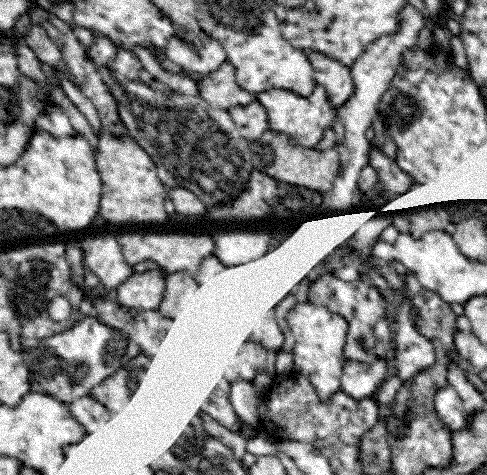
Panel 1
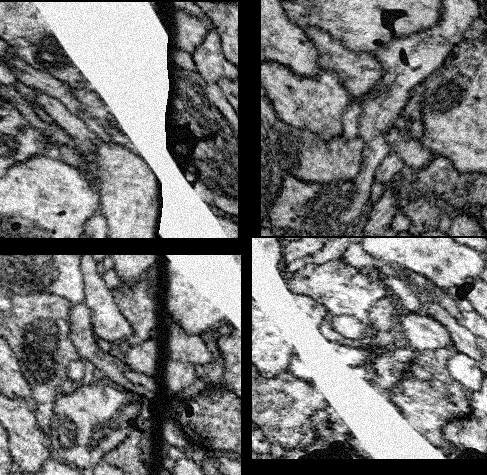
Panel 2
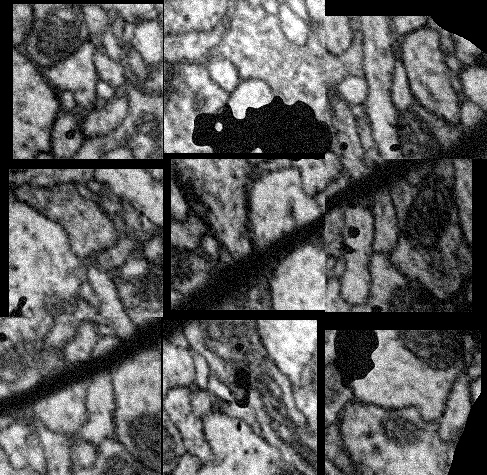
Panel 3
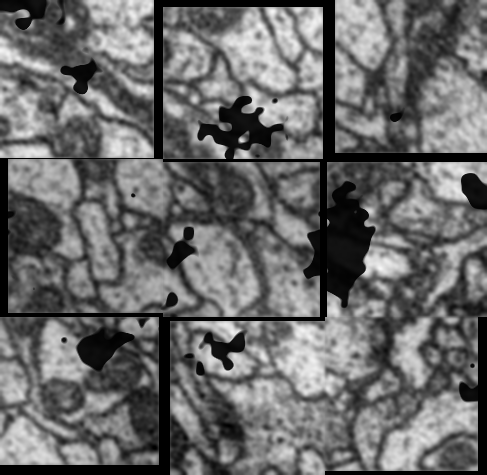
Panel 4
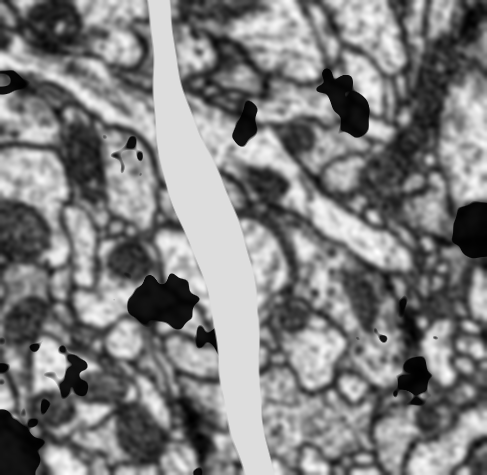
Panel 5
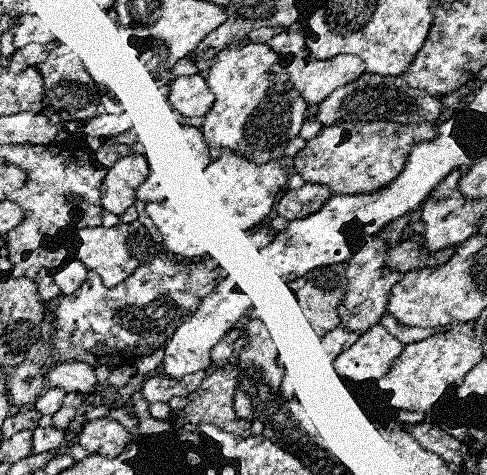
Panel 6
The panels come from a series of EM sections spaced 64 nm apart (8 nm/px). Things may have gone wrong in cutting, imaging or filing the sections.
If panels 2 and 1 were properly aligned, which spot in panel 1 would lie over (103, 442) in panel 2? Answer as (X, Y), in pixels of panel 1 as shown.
(85, 380)

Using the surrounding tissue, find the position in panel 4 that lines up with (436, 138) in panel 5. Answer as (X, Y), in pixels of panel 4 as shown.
(421, 132)

